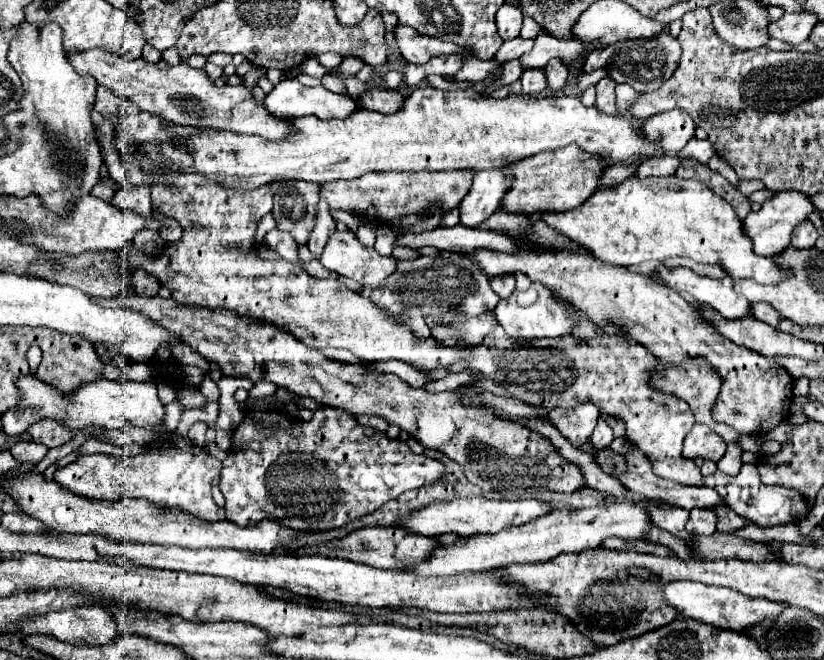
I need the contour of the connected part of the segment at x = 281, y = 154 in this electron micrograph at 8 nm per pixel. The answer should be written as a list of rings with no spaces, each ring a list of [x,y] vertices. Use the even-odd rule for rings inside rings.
[[[417,88],[407,98],[399,112],[381,114],[369,110],[357,110],[341,120],[317,120],[315,116],[293,118],[297,126],[297,134],[287,136],[285,140],[265,140],[261,136],[241,136],[233,132],[209,132],[197,134],[185,140],[189,150],[193,152],[195,164],[189,172],[213,174],[223,186],[255,190],[269,182],[287,182],[287,180],[305,180],[315,184],[327,184],[333,180],[353,180],[367,172],[379,170],[485,170],[485,168],[503,168],[515,160],[535,156],[545,150],[557,150],[559,146],[577,144],[581,150],[589,154],[597,154],[605,166],[615,164],[635,164],[649,158],[663,158],[665,152],[649,140],[643,132],[637,132],[631,126],[631,120],[623,114],[607,116],[599,112],[595,106],[585,106],[575,96],[553,96],[553,98],[525,98],[525,96],[507,96],[503,100],[483,96],[475,88],[471,90],[437,90],[437,88]]]

